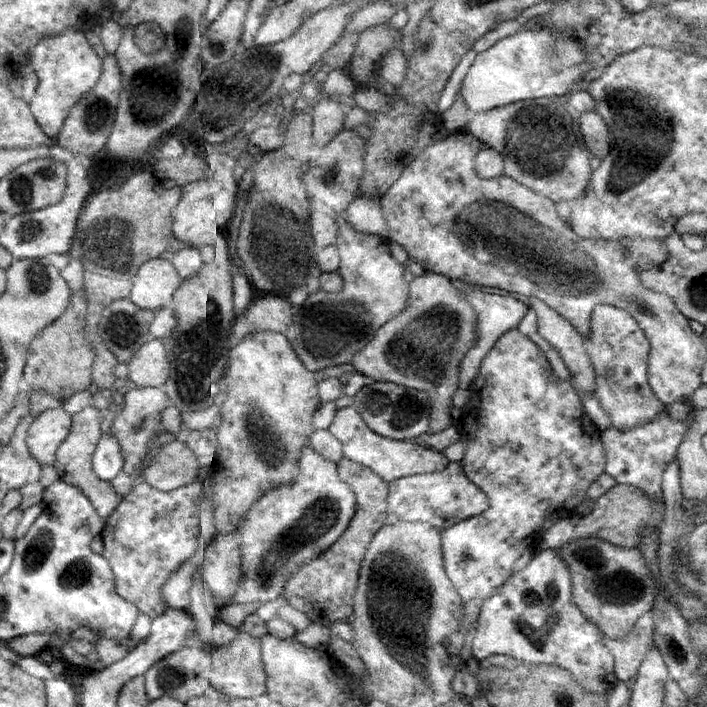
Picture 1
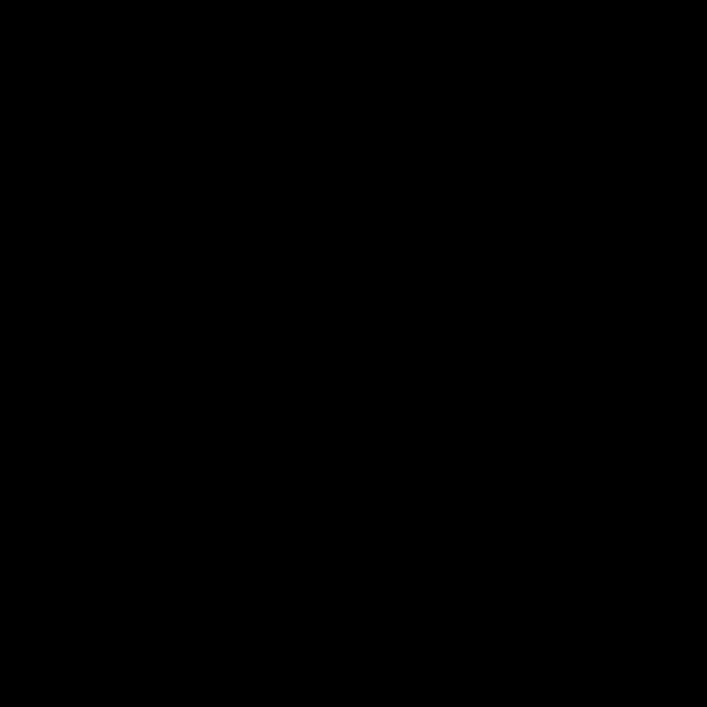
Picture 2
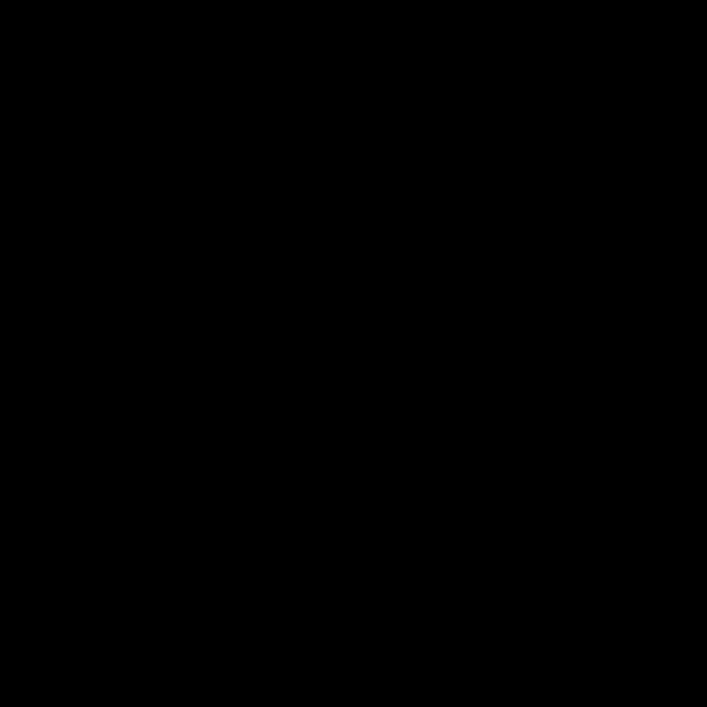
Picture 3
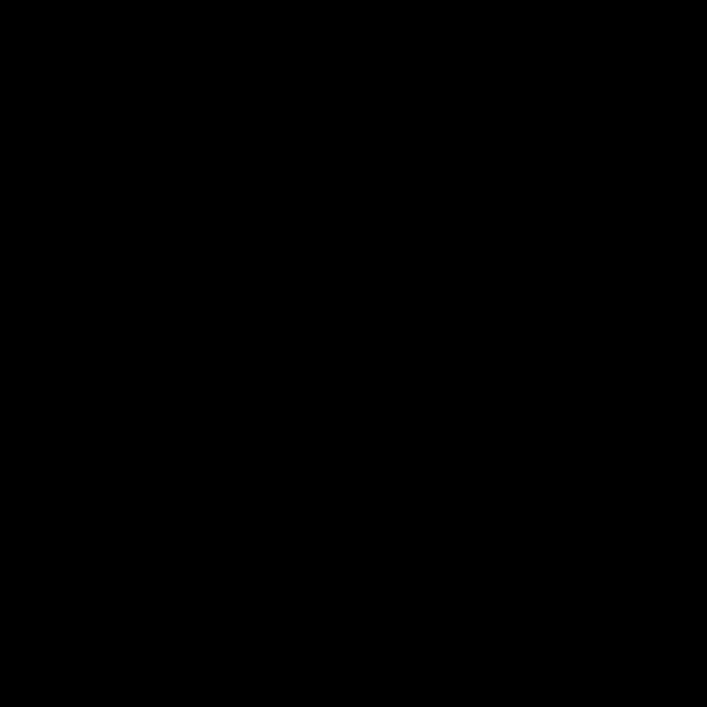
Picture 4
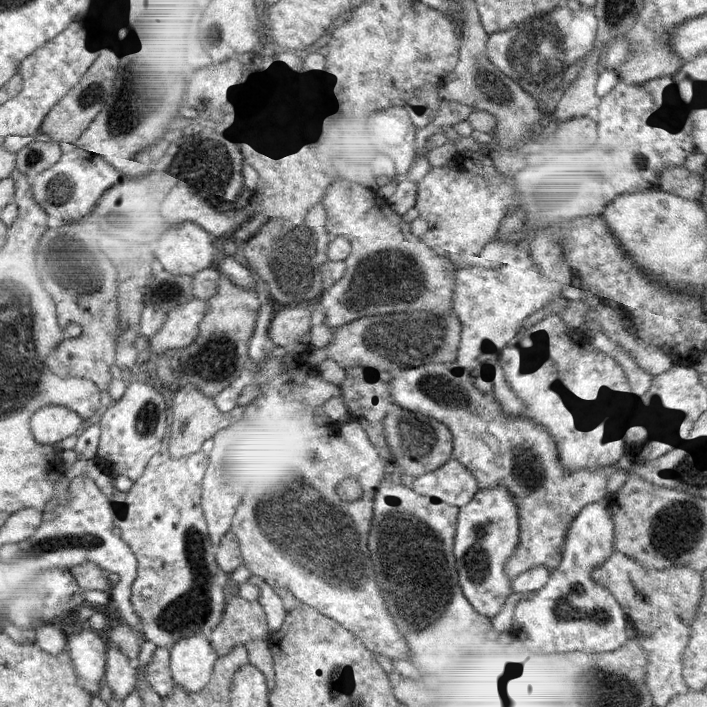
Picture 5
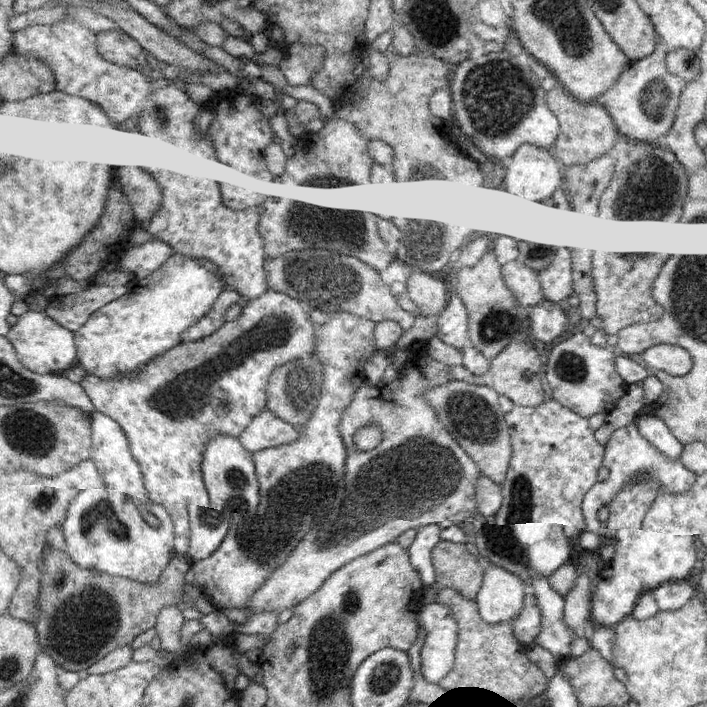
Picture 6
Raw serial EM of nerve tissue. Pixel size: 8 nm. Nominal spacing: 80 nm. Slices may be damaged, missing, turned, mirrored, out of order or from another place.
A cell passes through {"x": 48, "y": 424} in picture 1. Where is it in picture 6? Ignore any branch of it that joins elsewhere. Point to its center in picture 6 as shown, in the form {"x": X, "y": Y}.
{"x": 666, "y": 357}

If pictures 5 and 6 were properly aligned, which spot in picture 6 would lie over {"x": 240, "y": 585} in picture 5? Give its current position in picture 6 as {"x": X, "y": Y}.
{"x": 455, "y": 528}

